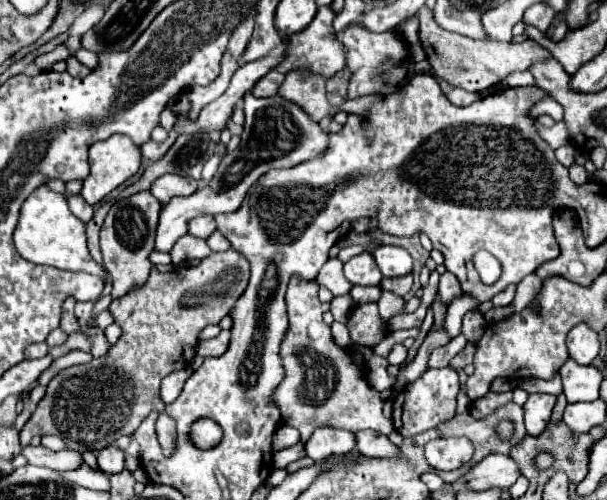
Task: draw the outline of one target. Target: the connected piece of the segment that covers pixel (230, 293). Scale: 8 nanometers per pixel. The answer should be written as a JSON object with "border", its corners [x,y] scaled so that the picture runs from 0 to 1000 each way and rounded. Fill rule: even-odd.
{"border":[[[369,500],[369,504],[349,504],[339,512],[326,532],[303,532],[290,536],[287,544],[260,544],[257,532],[250,532],[247,552],[237,572],[211,580],[201,596],[185,600],[181,624],[188,632],[188,644],[201,656],[201,672],[194,684],[178,700],[175,712],[155,716],[145,728],[119,732],[109,740],[99,740],[86,764],[76,776],[72,796],[53,824],[49,840],[33,860],[33,888],[43,892],[53,872],[72,872],[72,868],[92,868],[109,884],[112,900],[168,900],[171,892],[188,888],[191,876],[204,868],[221,868],[231,844],[250,824],[267,820],[270,804],[260,788],[264,760],[277,752],[287,740],[306,736],[320,712],[326,664],[343,648],[359,648],[386,612],[389,596],[405,580],[412,556],[412,532],[409,520],[389,504],[389,500]]]}

